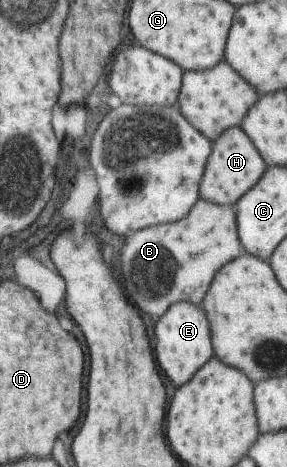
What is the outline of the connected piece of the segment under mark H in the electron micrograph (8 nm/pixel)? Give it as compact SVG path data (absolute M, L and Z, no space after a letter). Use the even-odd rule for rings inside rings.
M239 127L227 129L215 142L209 162L205 166L203 180L200 182L200 198L217 205L227 204L235 207L240 198L261 180L269 166L257 152L251 139Z

